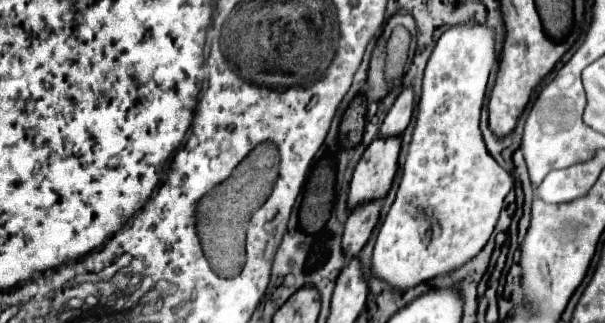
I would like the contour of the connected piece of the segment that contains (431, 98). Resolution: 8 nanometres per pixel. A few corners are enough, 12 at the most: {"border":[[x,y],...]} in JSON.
{"border":[[454,26],[424,72],[374,272],[408,290],[493,233],[510,174],[480,110],[486,26]]}

